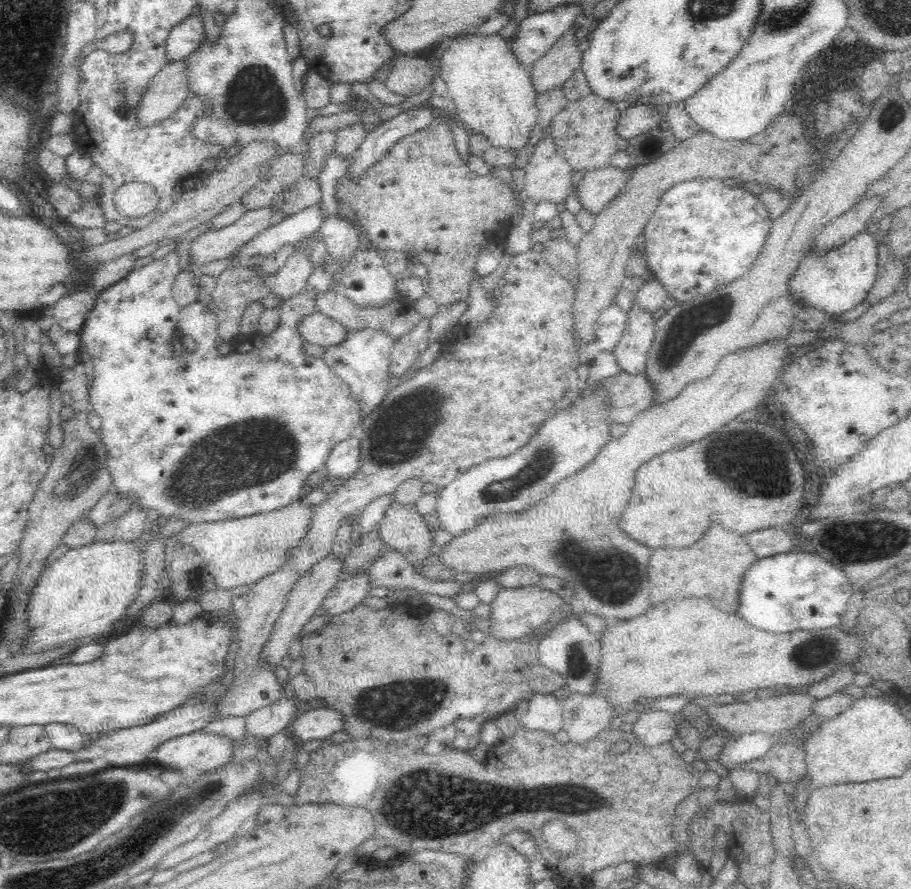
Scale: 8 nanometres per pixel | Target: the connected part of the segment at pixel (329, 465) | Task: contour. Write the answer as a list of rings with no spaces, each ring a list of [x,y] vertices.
[[[348,437],[332,449],[325,462],[325,468],[332,479],[350,478],[359,471],[361,441],[356,437]]]

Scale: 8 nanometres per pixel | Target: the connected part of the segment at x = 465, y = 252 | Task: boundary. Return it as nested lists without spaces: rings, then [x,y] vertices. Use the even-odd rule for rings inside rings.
[[[436,118],[426,129],[400,138],[390,146],[384,158],[372,164],[360,178],[345,175],[339,179],[334,196],[354,211],[358,217],[356,224],[372,244],[390,252],[403,252],[413,262],[426,267],[428,284],[425,295],[438,306],[469,295],[469,284],[476,276],[477,254],[487,242],[504,244],[506,236],[513,232],[510,216],[521,218],[524,210],[523,205],[518,205],[520,200],[514,199],[514,195],[520,195],[516,185],[509,187],[491,172],[476,175],[469,169],[468,163],[460,164],[459,159],[450,126]],[[464,170],[465,177],[458,180]]]

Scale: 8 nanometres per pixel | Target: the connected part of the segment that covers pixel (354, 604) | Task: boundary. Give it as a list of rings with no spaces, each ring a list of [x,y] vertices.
[[[360,571],[357,576],[343,577],[321,602],[320,610],[326,617],[336,617],[351,613],[357,609],[361,601],[369,596],[370,577],[368,572]]]

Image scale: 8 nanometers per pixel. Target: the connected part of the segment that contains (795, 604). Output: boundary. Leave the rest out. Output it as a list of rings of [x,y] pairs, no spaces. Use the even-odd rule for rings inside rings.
[[[778,554],[758,560],[744,574],[740,588],[738,614],[754,628],[770,634],[788,634],[796,630],[824,630],[838,627],[853,594],[848,576],[821,555]]]

